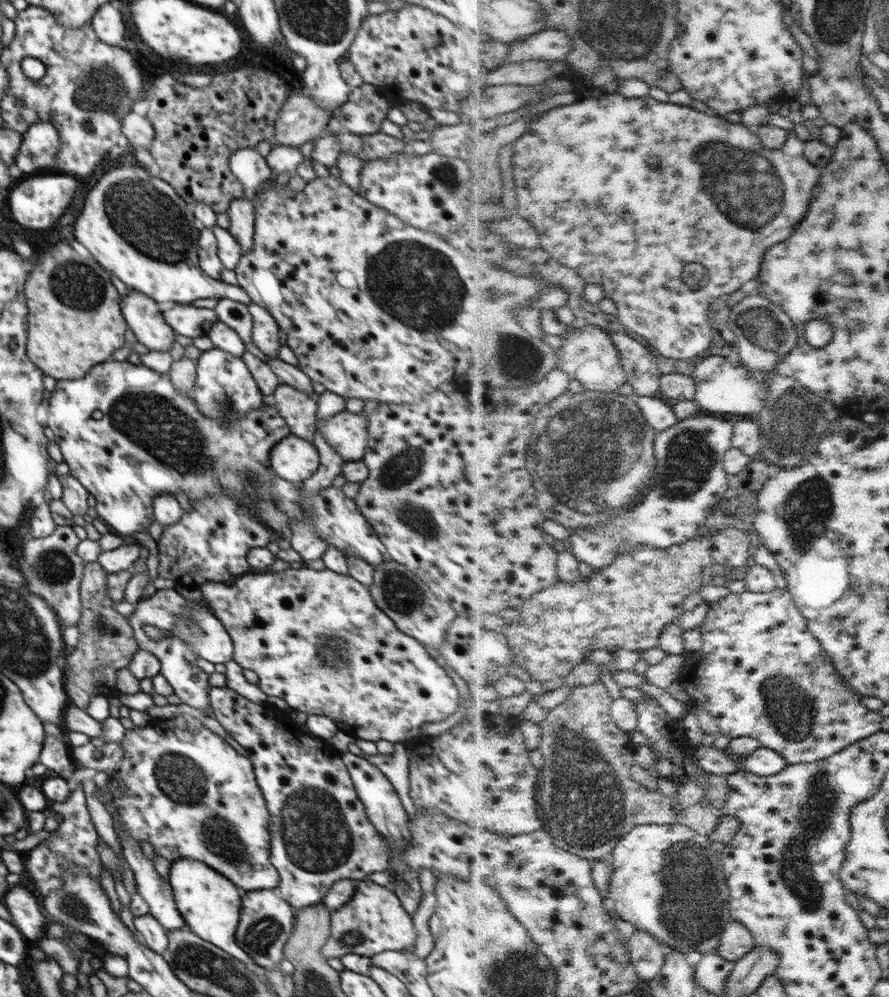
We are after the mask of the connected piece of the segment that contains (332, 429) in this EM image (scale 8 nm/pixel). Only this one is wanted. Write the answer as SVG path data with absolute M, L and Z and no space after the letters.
M365 400L362 411L358 413L344 410L328 420L320 420L318 431L341 457L349 461L360 460L368 446L368 416L376 412L378 405L377 400Z

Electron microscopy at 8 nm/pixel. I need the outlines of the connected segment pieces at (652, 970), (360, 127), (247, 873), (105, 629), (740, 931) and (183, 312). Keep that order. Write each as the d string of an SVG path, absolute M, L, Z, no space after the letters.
M637 931L630 938L633 963L642 980L656 979L667 966L666 944L648 931Z
M364 82L353 88L348 100L338 109L333 108L332 118L352 134L379 132L390 104L376 90L377 87Z
M186 714L178 715L169 720L152 719L151 724L144 728L135 726L132 730L127 730L124 739L120 743L122 743L125 749L124 759L120 764L120 769L113 773L120 774L122 779L124 779L124 783L126 783L126 794L122 798L113 798L113 802L114 807L120 811L121 822L123 822L125 832L134 841L150 842L156 855L162 855L162 857L170 862L180 859L180 857L188 857L189 859L206 863L210 868L214 868L216 872L224 874L224 878L232 880L232 884L236 884L242 890L252 892L252 890L256 891L264 888L277 889L278 884L280 884L280 873L278 873L276 867L270 862L270 815L263 797L263 792L260 790L260 786L256 780L254 768L246 756L238 754L222 737L207 730L199 719Z
M98 561L85 563L80 585L80 620L76 624L79 629L79 640L76 647L67 655L64 668L67 696L72 705L81 709L88 707L90 698L93 698L92 692L86 692L88 680L92 686L92 678L100 678L104 686L114 688L114 684L117 684L116 671L127 668L135 652L140 649L128 618L114 608L114 601L108 594L108 575Z
M732 921L723 934L723 943L718 952L726 959L737 963L756 948L756 936L743 922Z
M192 304L172 306L163 312L163 317L175 334L192 339L207 336L211 326L218 321L214 309L199 308Z

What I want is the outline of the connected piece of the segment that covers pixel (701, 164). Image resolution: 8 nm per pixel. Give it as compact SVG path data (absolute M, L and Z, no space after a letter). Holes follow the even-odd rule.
M603 92L600 97L580 97L575 103L544 112L544 116L530 124L523 137L512 145L509 160L516 170L520 214L538 228L542 238L542 249L562 265L576 269L586 283L600 284L605 296L616 302L619 320L626 327L646 337L659 353L675 359L699 360L704 351L708 351L714 343L716 328L711 316L714 302L720 297L734 294L746 282L759 278L766 253L789 240L804 220L807 220L824 170L819 169L818 165L808 159L806 147L807 142L802 140L796 131L789 133L784 148L772 150L764 145L760 135L744 123L728 122L711 112L700 112L691 105L676 104L672 101L662 102L651 94L642 98L630 98L620 92ZM650 158L658 158L660 166L650 166ZM692 262L699 262L708 269L711 276L708 286L694 290L686 284L684 270Z

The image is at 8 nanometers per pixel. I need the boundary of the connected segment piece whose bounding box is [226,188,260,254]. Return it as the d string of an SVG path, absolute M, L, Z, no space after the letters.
M260 188L256 190L255 199L248 199L245 196L232 199L226 212L230 217L230 227L227 230L236 238L237 244L243 249L243 254L247 254L253 246L255 226L253 202L258 199L258 192Z

